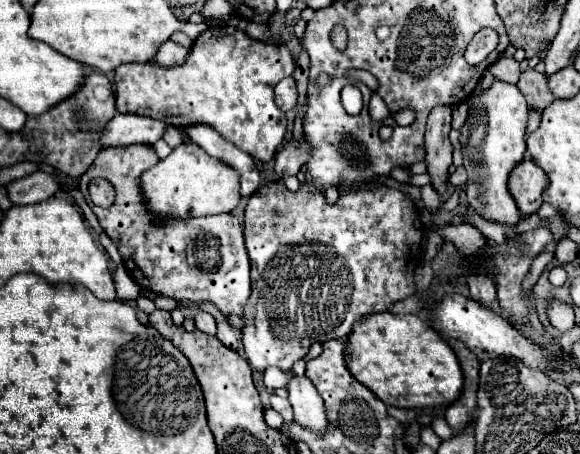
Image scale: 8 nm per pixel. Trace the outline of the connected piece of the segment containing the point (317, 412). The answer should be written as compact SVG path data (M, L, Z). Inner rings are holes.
M294 377L288 383L294 421L312 433L324 433L328 427L324 401L308 377Z

